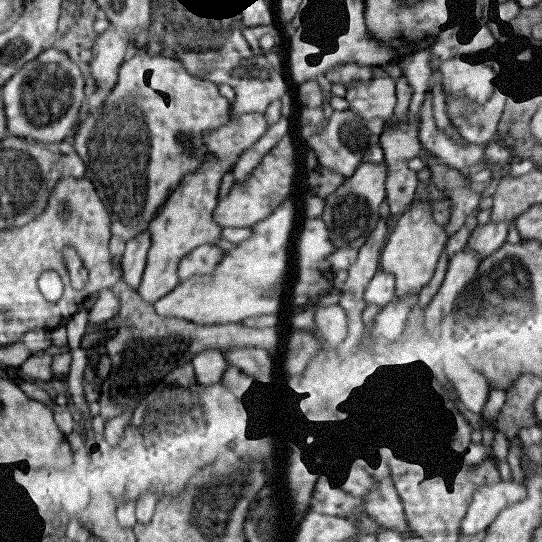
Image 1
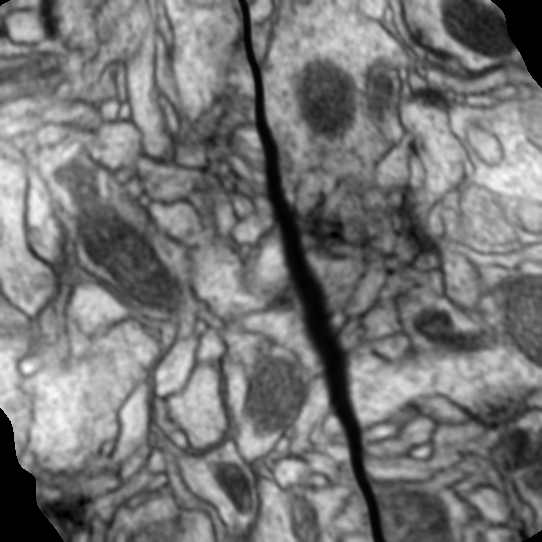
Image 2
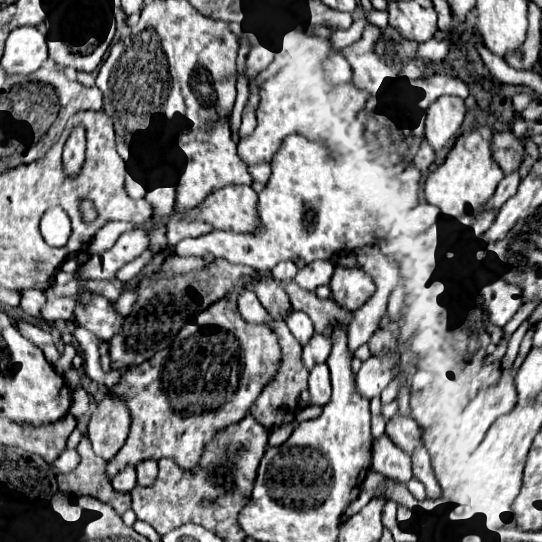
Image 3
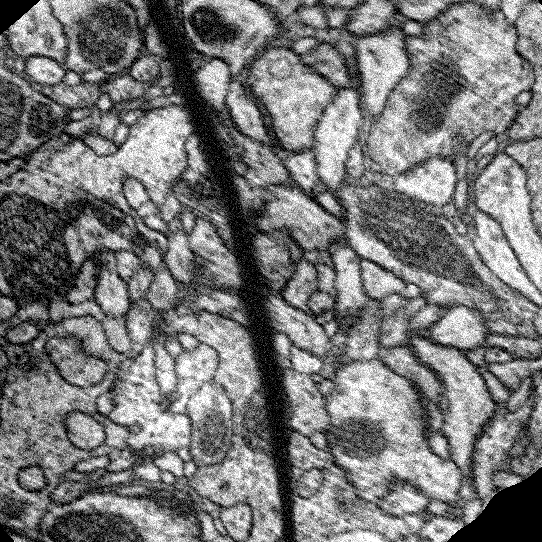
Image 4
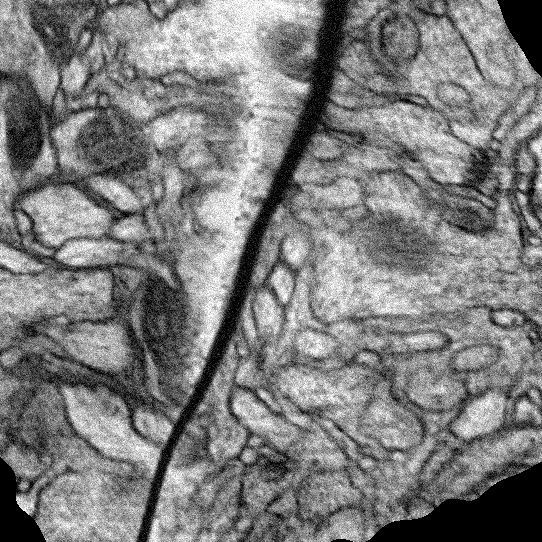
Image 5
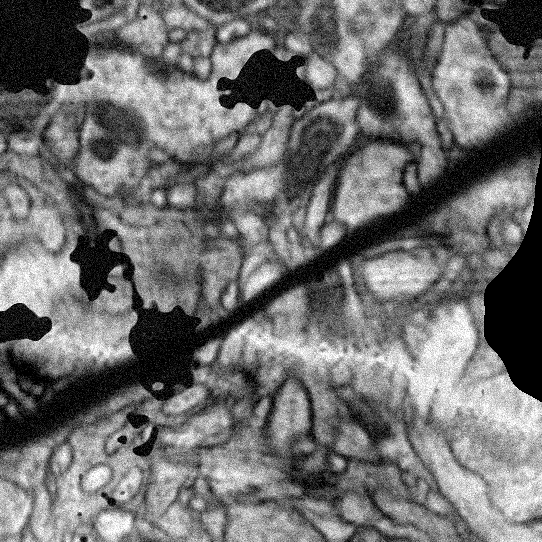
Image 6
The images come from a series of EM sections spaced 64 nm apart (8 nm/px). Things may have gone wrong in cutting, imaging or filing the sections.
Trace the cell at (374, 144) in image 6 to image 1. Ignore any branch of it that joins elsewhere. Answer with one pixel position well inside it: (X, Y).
(413, 253)

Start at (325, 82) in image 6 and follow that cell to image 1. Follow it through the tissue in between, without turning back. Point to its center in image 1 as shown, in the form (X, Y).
(374, 101)

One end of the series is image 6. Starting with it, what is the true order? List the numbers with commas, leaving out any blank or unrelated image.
6, 5, 2, 4, 3, 1

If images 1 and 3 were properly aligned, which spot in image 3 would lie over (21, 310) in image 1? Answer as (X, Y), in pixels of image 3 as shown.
(22, 250)

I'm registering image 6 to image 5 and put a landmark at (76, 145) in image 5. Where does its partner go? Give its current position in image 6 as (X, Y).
(335, 125)

